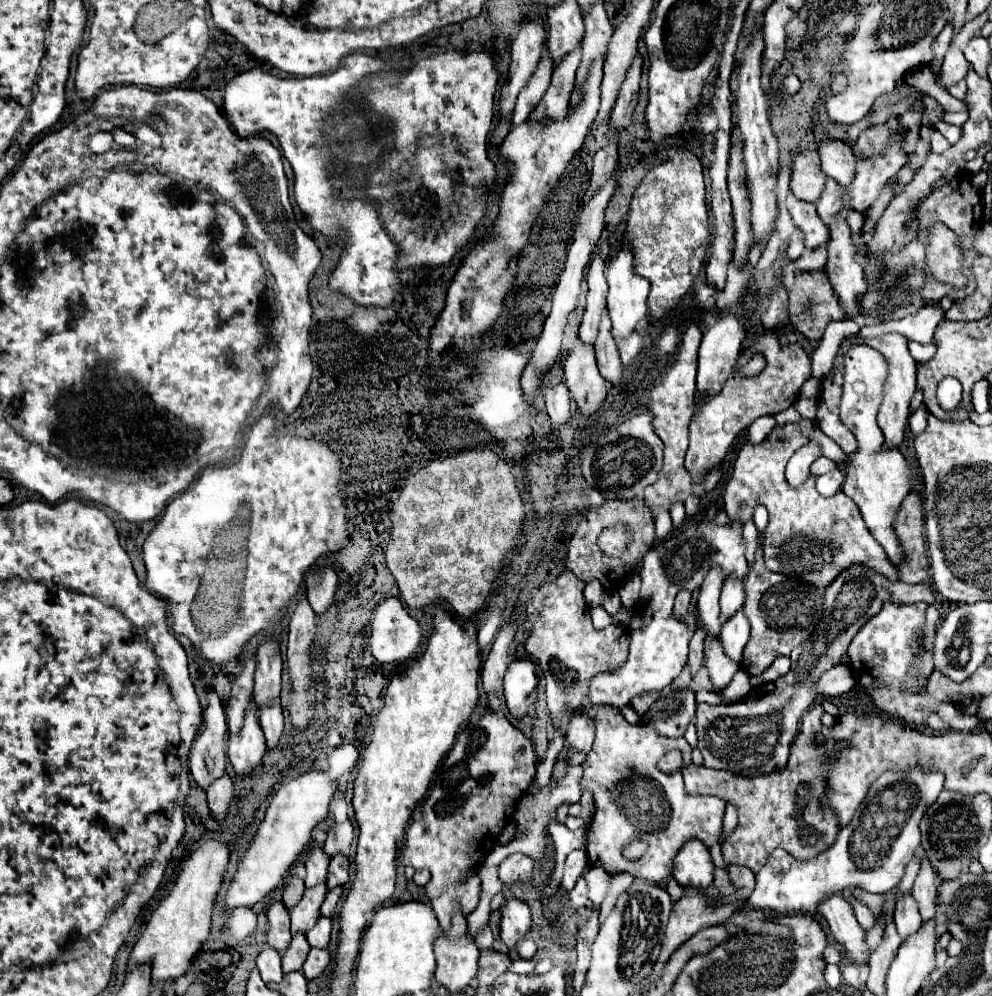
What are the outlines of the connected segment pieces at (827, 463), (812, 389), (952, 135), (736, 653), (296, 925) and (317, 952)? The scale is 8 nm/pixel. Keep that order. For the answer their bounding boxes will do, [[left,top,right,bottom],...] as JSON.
[[811,456,835,476],[800,377,821,398],[937,122,961,144],[719,610,749,664],[291,884,327,932],[303,948,331,980]]

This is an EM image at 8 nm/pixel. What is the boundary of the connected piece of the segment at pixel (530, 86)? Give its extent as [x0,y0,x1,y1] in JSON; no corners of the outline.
[513,56,553,126]

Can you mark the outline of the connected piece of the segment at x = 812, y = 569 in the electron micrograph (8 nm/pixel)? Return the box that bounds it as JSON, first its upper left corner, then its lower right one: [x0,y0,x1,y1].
[725,424,929,590]

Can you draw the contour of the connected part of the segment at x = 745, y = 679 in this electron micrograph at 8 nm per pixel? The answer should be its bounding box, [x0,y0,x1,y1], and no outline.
[719,668,751,700]

